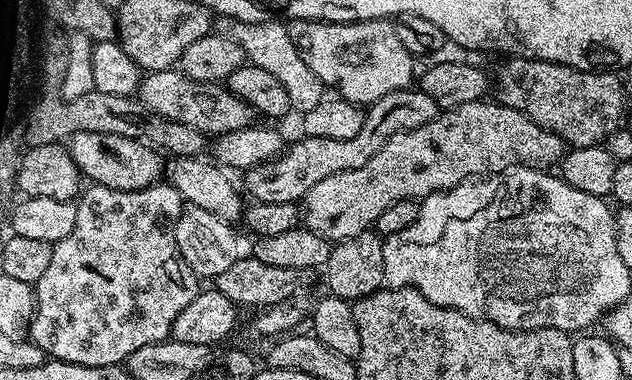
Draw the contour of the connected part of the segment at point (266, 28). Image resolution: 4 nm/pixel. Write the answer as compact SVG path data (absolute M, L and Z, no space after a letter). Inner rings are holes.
M217 16L214 29L217 34L225 33L234 44L240 45L241 51L248 56L245 58L251 64L262 67L262 71L270 71L270 75L274 75L274 79L278 79L278 83L286 87L286 95L290 95L292 109L297 114L302 115L310 111L310 107L318 107L318 103L324 100L325 85L318 79L318 75L314 75L314 71L310 71L310 67L306 67L302 55L298 55L288 34L288 26L283 20L281 22L263 21L263 19L239 21L233 17Z

